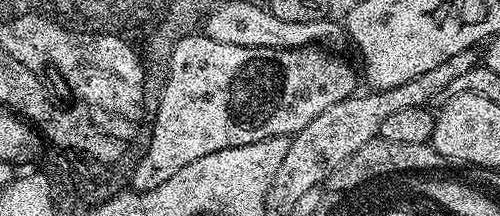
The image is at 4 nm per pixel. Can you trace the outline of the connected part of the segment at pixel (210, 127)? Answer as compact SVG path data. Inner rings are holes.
M203 32L188 34L178 40L178 44L174 44L174 52L170 56L168 79L165 81L165 91L162 92L164 107L161 110L160 120L157 122L156 139L153 144L150 144L152 150L140 157L140 162L137 166L131 167L131 189L139 192L158 188L158 184L166 184L166 180L170 180L170 176L174 176L174 172L186 168L186 164L194 164L194 160L198 160L202 156L210 156L210 152L222 152L226 148L238 148L242 144L254 144L258 140L266 140L274 136L287 138L293 134L297 134L299 130L306 128L306 124L310 124L310 120L314 120L314 116L322 116L322 112L326 112L326 108L330 108L342 100L353 97L358 90L358 87L356 87L356 78L358 82L357 73L355 76L348 63L343 62L340 58L334 58L324 50L327 49L317 48L315 45L304 46L300 50L242 48L238 44L218 44L218 40L210 40L207 34Z

